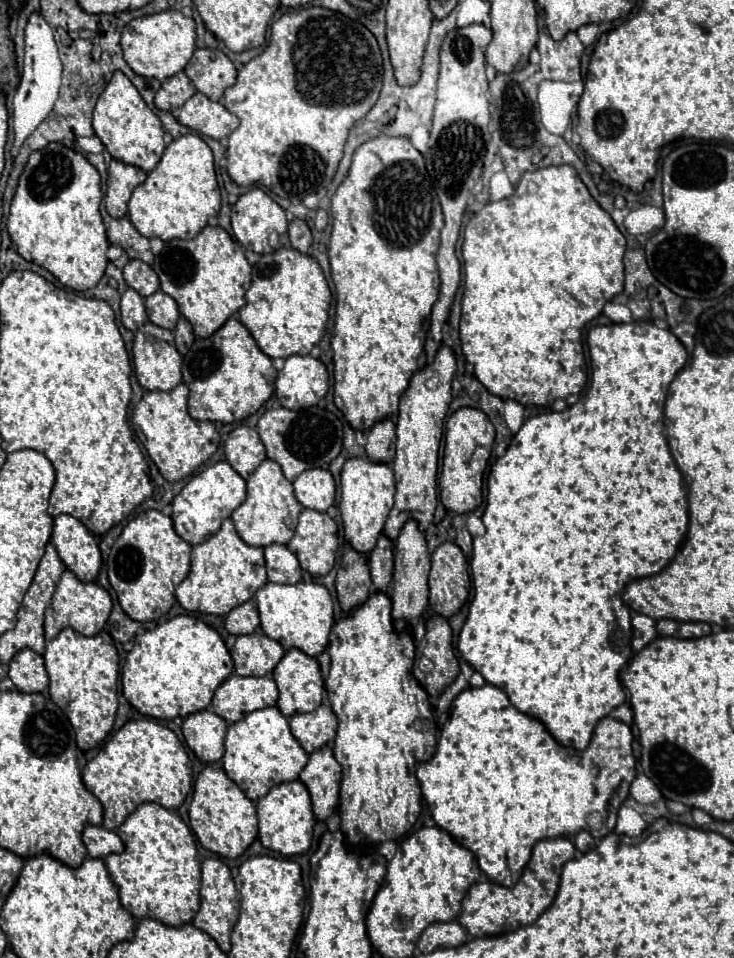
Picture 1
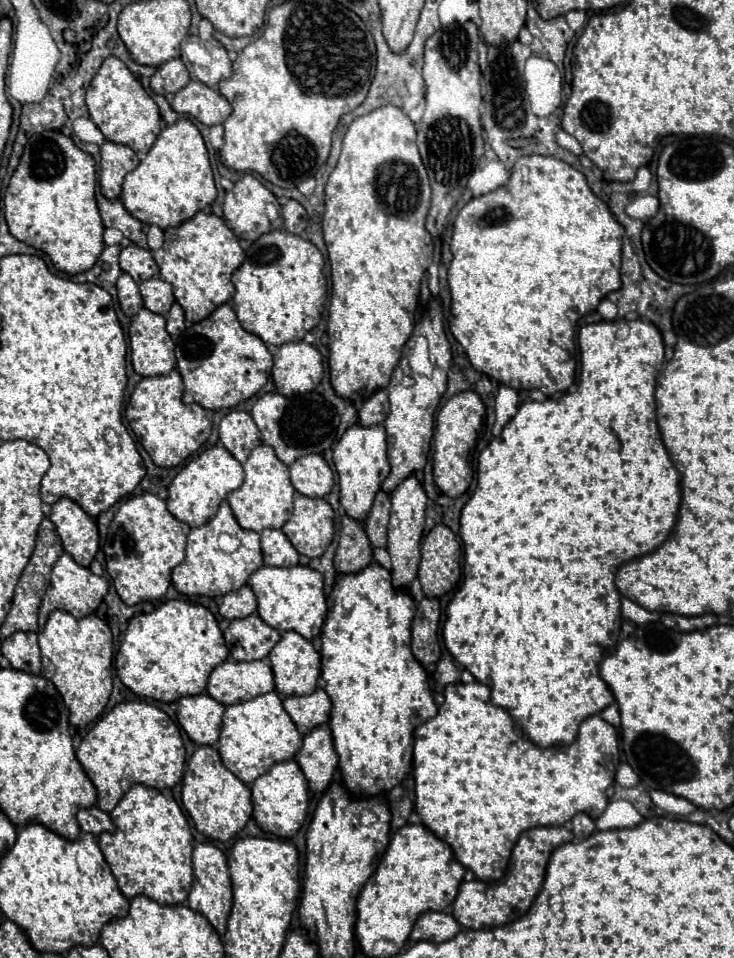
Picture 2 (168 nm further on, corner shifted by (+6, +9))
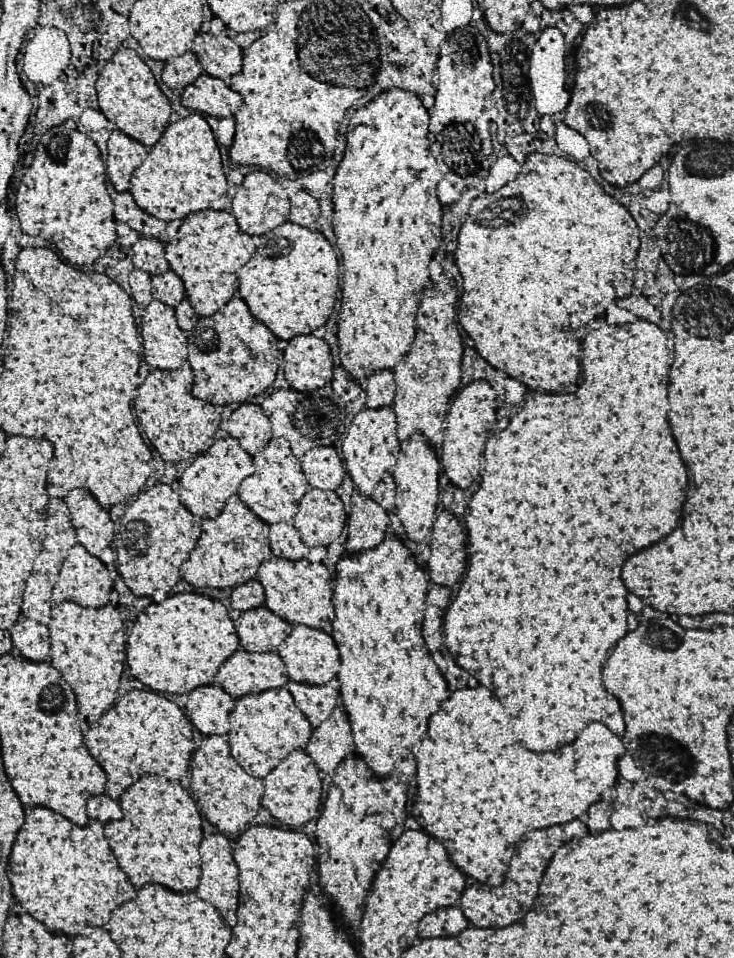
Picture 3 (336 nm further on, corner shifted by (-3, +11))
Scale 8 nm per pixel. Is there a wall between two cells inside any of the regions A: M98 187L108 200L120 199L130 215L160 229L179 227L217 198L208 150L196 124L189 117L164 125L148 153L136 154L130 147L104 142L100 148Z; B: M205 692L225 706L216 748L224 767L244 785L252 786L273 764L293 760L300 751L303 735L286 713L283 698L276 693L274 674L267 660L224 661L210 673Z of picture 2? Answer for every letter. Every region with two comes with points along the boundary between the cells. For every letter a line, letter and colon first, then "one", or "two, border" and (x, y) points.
A: two, border (141, 157), (137, 165), (123, 179), (119, 198)
B: two, border (274, 690), (272, 689), (241, 702), (229, 704), (225, 708)

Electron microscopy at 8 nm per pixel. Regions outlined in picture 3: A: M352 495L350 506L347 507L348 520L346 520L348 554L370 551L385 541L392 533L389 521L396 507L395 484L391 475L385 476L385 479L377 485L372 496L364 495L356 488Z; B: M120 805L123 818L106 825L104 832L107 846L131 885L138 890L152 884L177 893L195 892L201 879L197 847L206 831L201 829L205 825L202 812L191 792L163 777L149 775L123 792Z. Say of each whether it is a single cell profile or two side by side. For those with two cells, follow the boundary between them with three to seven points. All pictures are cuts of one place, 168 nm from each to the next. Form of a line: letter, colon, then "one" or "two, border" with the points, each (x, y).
A: two, border (371, 497), (381, 506), (391, 513)
B: one

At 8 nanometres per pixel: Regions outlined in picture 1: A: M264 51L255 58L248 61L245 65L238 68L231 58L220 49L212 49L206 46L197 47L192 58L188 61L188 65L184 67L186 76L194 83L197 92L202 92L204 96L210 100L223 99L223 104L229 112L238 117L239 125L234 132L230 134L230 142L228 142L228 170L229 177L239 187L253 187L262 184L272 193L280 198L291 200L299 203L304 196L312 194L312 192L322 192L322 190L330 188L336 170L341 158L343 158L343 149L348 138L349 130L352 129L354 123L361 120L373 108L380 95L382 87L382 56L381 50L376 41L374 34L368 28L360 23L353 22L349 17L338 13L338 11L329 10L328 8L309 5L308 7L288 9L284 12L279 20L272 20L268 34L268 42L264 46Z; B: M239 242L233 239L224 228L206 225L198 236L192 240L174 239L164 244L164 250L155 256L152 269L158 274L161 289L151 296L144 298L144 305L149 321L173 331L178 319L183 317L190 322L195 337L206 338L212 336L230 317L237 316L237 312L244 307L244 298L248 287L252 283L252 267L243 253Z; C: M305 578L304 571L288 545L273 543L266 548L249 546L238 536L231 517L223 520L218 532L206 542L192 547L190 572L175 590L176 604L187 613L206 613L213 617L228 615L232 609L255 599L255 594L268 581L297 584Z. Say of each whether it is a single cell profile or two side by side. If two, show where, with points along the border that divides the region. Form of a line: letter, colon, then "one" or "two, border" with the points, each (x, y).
A: two, border (238, 68), (236, 80), (223, 92), (223, 98)
B: two, border (160, 289), (175, 301), (181, 316)
C: two, border (265, 549), (264, 567), (268, 580)

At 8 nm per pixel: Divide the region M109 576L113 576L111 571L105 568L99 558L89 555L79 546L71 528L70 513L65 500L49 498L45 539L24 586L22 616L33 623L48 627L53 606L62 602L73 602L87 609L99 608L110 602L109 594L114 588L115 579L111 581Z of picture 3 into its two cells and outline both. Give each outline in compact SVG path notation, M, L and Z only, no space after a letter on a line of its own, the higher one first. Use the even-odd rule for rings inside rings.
M49 498L46 510L46 532L43 546L39 550L37 559L33 564L33 569L29 580L24 586L24 600L22 604L22 616L28 618L33 623L48 627L52 608L51 605L54 584L60 577L61 568L69 549L77 545L78 541L74 537L73 528L71 528L70 513L65 504L65 500Z
M79 544L69 549L67 558L63 562L60 577L54 584L51 605L56 606L62 602L73 602L85 608L99 608L101 605L110 602L109 594L114 588L115 579L111 571L107 570L98 557L89 555Z

